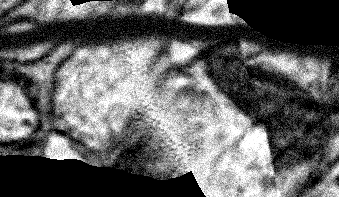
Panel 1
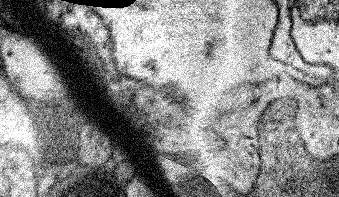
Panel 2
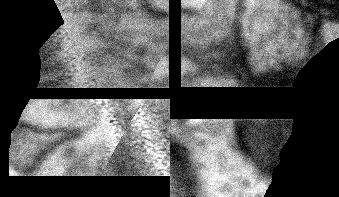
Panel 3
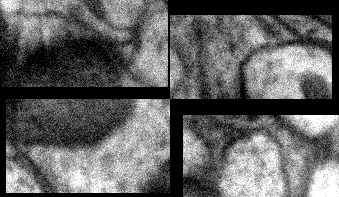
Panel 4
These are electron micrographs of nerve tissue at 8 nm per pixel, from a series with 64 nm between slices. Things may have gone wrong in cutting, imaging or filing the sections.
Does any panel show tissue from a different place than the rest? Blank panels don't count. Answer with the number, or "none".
2

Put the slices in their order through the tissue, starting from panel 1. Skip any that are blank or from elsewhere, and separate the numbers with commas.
1, 3, 4

